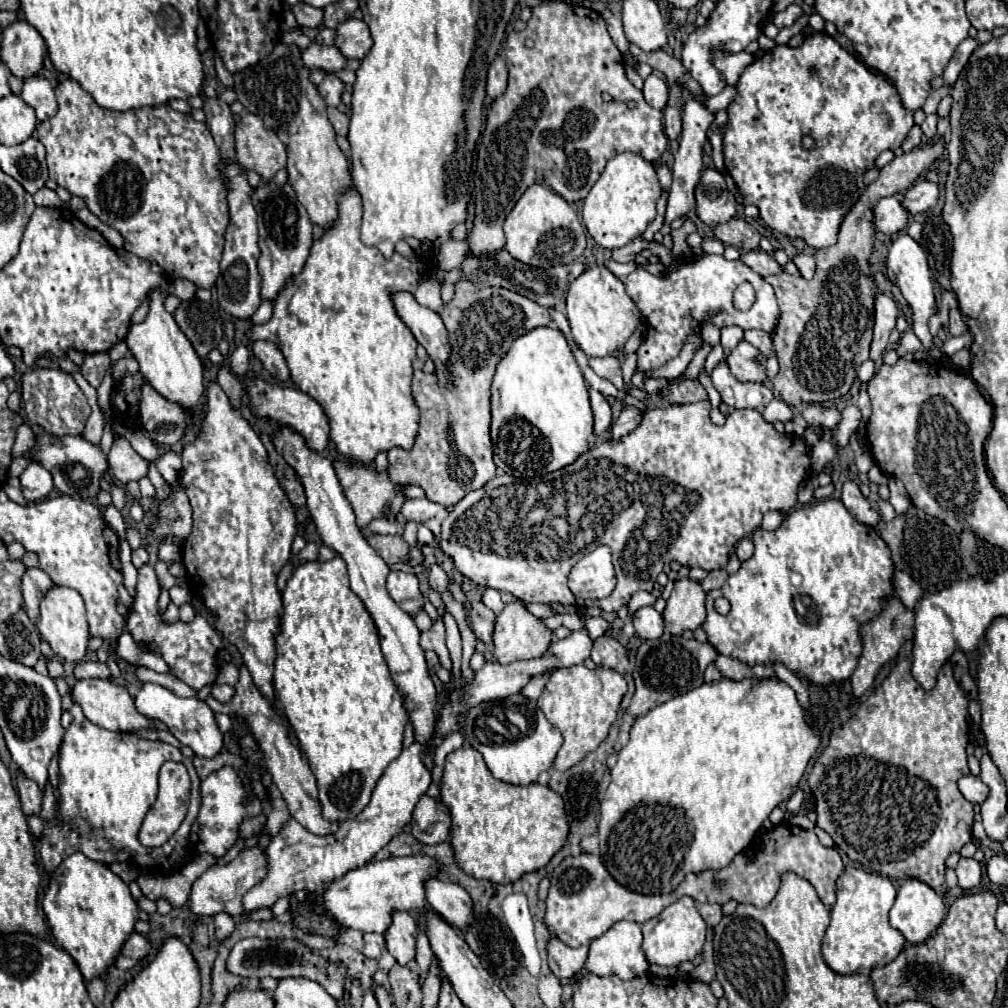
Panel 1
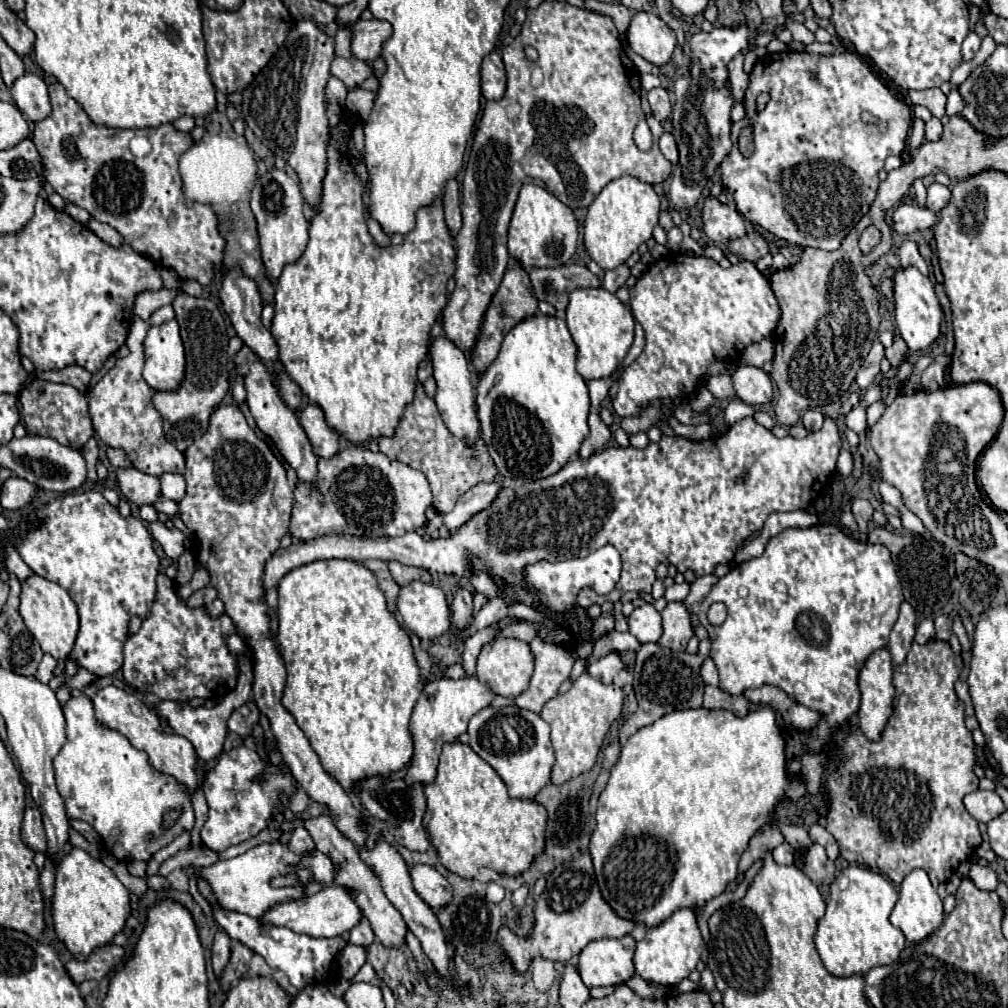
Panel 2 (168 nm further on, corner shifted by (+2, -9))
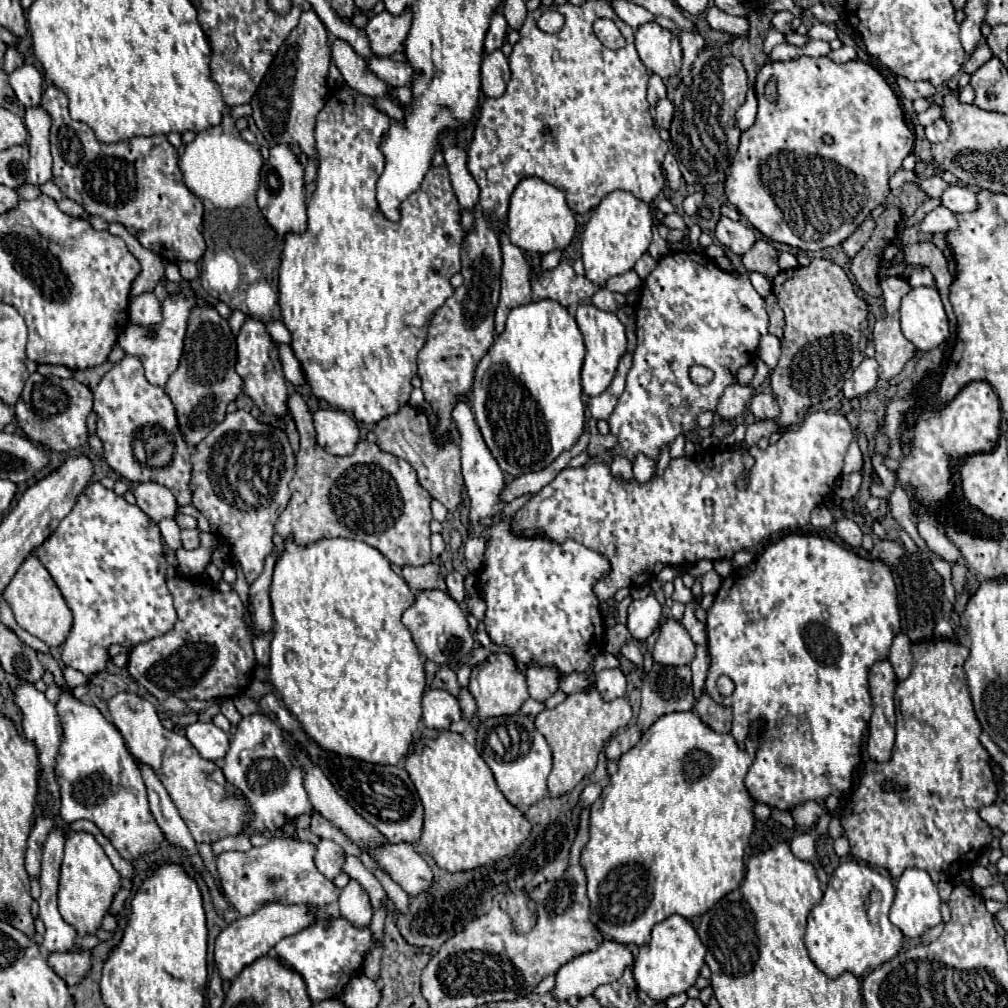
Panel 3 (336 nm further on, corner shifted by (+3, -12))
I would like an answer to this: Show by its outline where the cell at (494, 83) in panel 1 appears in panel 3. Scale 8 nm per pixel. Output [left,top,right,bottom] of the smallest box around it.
[482,49,510,97]

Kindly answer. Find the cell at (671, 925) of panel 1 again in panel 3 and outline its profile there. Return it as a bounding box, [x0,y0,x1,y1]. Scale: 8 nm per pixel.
[634,915,706,1001]

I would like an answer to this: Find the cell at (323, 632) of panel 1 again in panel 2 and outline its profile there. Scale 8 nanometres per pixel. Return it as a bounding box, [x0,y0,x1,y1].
[277,560,421,792]

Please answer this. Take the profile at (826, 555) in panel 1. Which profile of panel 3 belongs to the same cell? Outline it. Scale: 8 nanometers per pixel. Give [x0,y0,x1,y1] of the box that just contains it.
[706,535,900,811]

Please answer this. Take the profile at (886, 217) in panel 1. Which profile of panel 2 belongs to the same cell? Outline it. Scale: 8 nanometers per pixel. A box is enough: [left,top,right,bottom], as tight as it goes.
[891,204,937,234]

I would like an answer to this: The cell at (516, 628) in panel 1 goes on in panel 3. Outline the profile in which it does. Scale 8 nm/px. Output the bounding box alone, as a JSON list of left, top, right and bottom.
[468,653,528,721]

